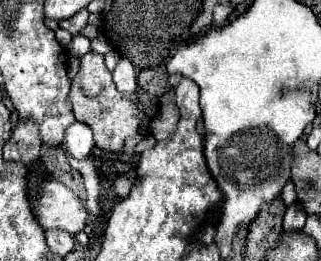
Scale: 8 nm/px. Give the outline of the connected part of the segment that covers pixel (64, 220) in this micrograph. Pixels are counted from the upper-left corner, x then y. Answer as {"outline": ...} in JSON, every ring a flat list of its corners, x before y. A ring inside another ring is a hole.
{"outline":[[58,181,44,183,38,199,32,203,44,229,64,229,72,235,86,227,88,211,74,191]]}

